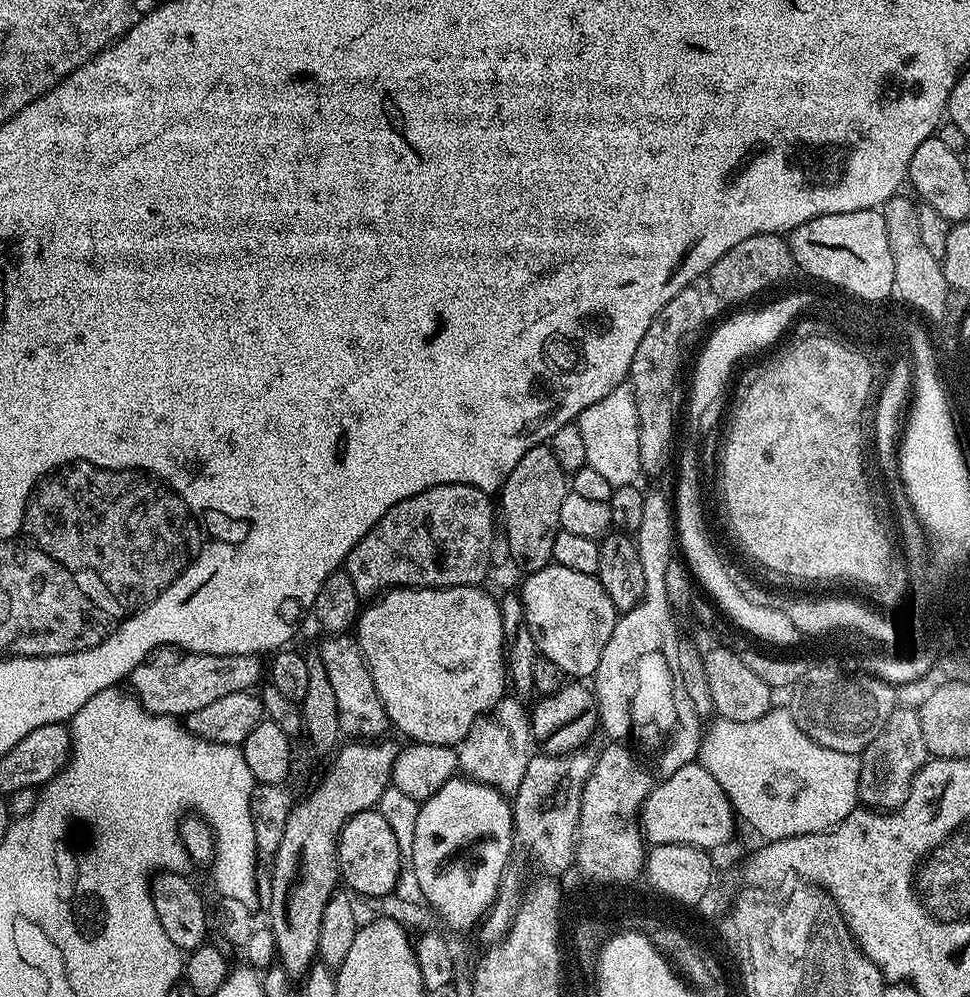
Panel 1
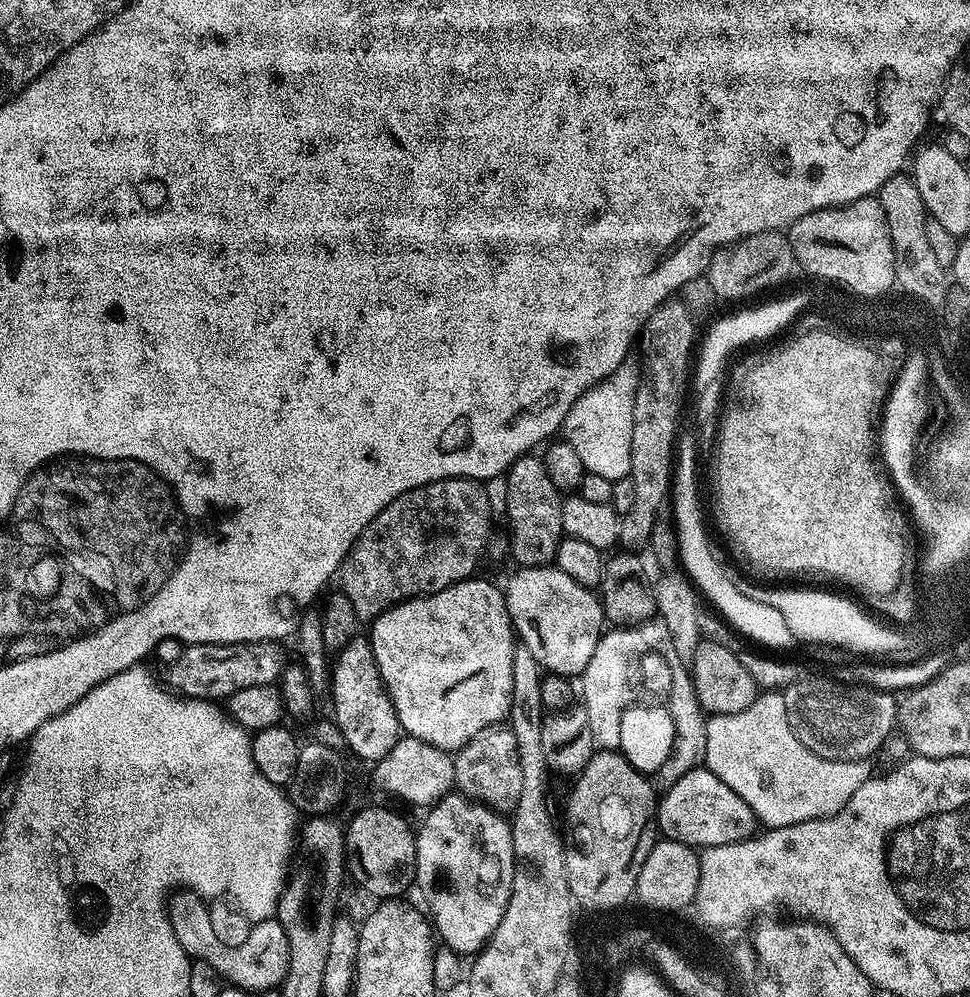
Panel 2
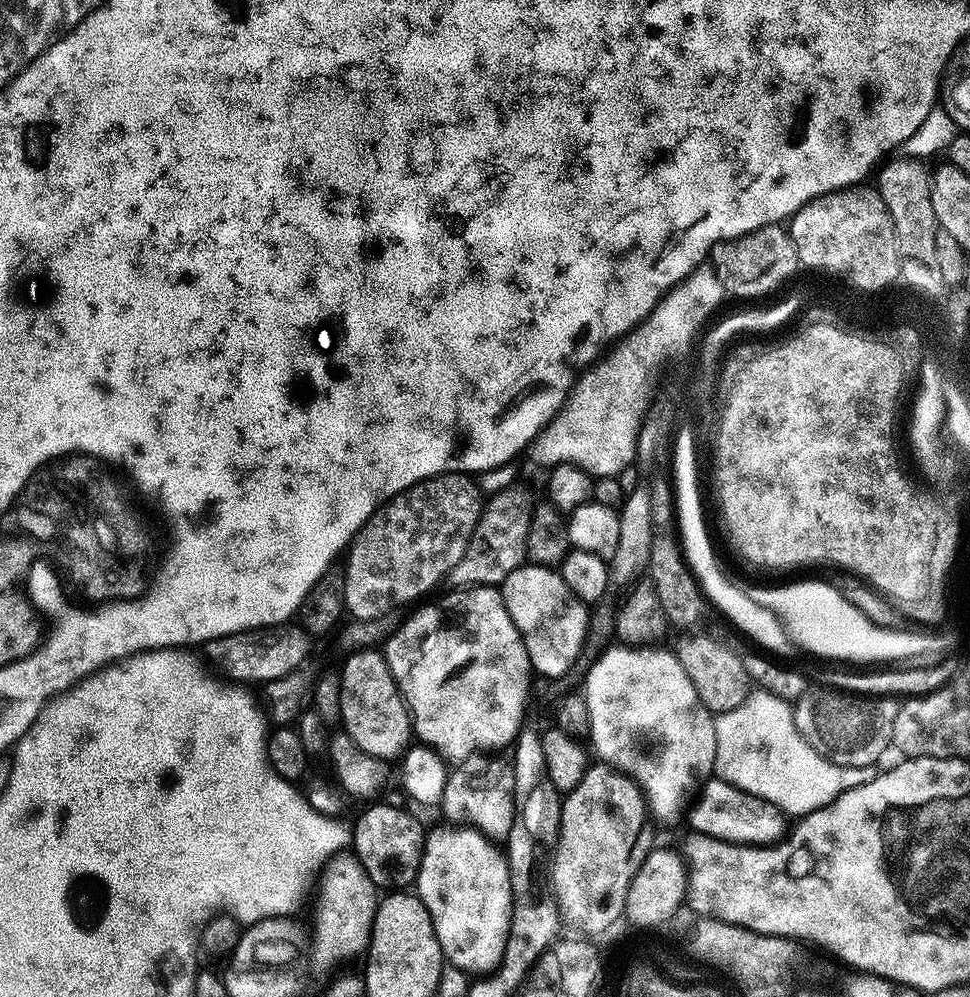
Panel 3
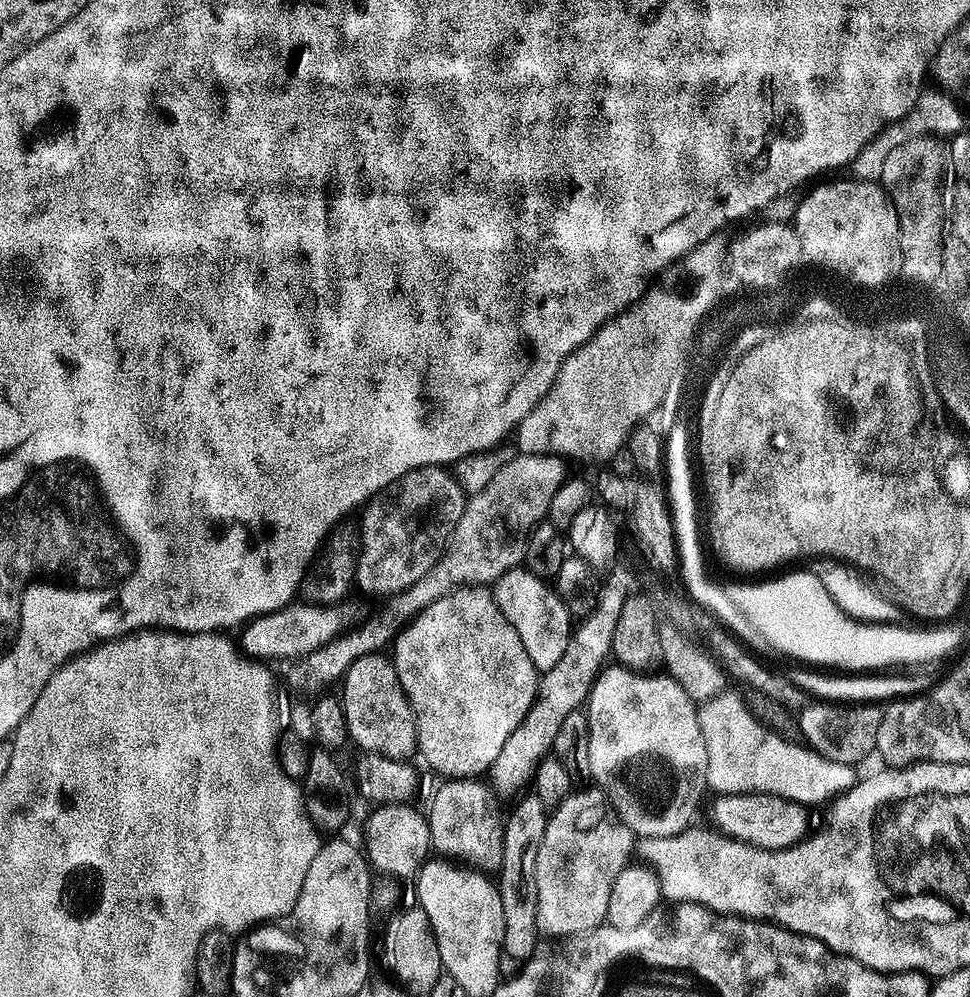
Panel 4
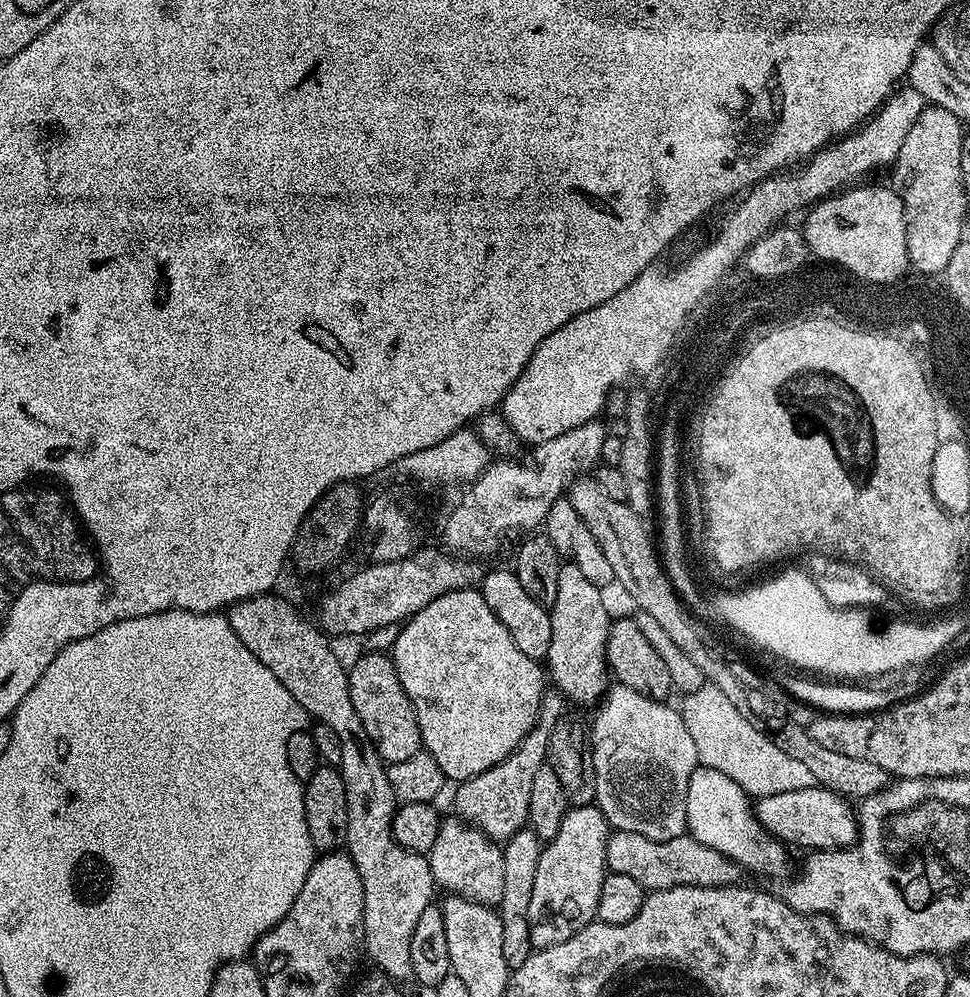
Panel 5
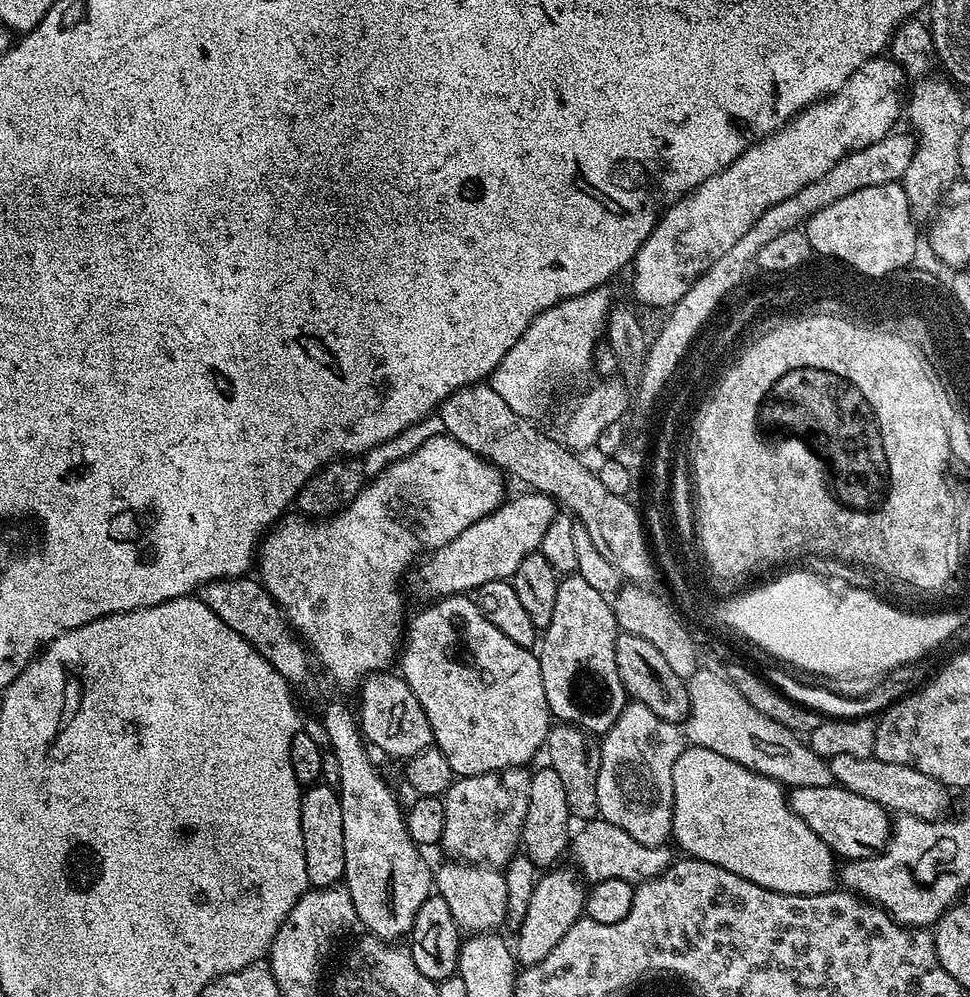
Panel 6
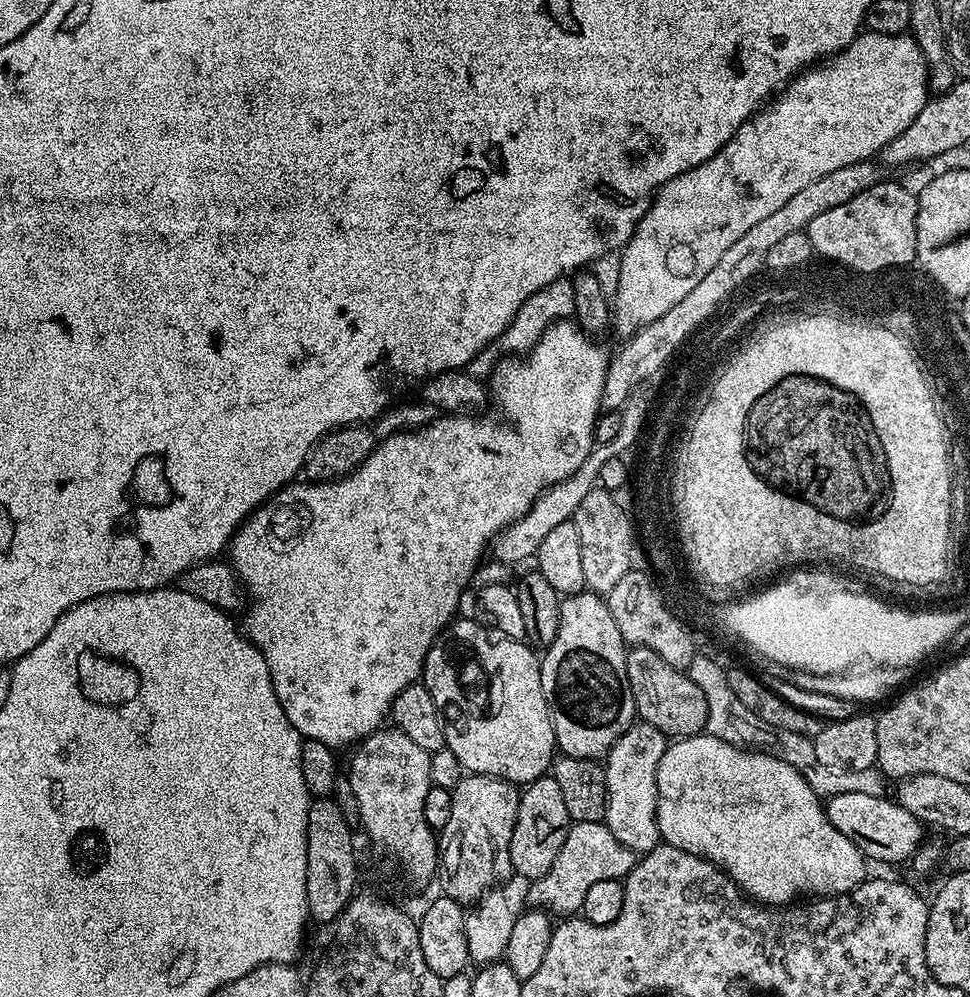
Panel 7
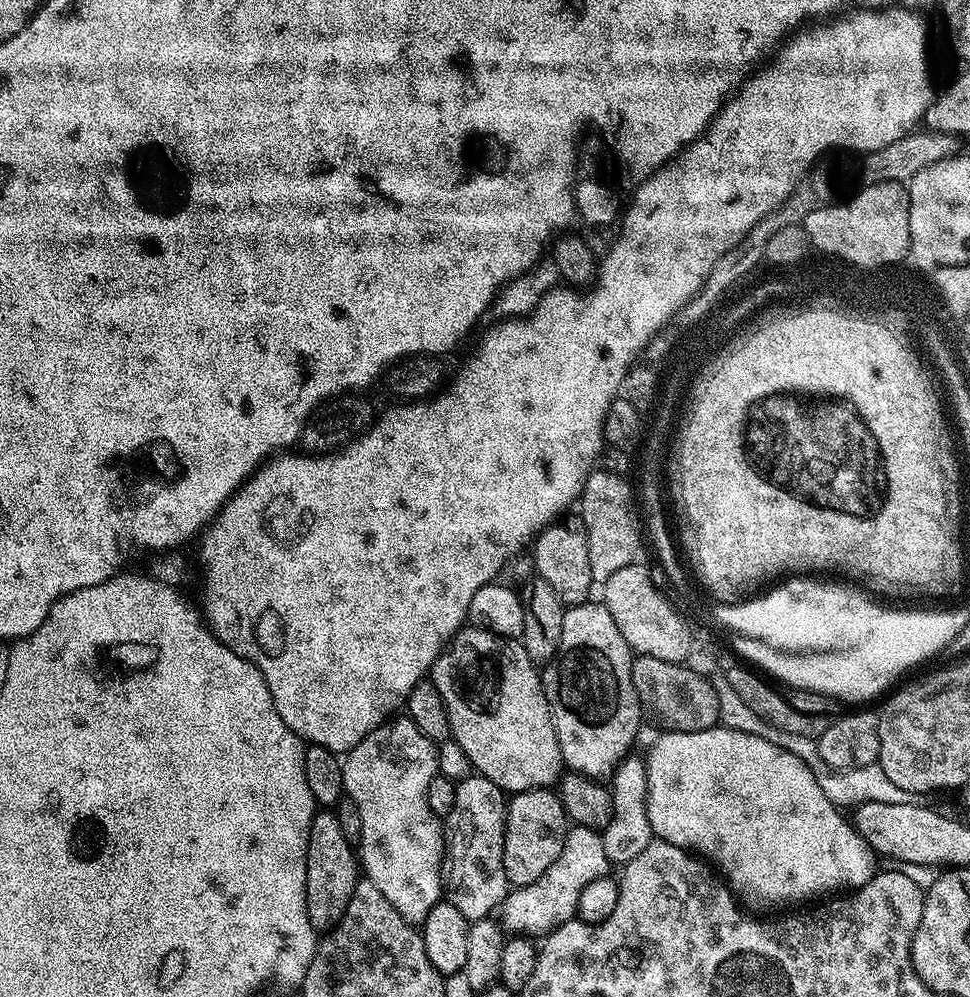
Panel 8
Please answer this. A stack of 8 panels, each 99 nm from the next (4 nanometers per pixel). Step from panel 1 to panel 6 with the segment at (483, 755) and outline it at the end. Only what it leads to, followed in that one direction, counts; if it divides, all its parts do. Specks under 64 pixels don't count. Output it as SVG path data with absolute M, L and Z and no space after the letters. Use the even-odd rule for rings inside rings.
M455 858L445 859L441 868L434 872L434 888L439 896L446 898L454 922L465 933L490 932L499 929L508 918L506 878L499 867L491 864L470 864Z

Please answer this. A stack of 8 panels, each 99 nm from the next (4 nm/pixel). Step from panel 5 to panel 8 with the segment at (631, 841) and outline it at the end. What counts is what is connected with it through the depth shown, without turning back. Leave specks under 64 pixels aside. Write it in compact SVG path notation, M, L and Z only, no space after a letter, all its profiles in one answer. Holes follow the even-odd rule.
M569 827L568 837L564 839L562 846L562 854L558 854L558 858L554 858L553 864L546 869L546 874L542 874L542 878L538 878L538 882L530 882L521 888L513 887L509 891L504 903L498 909L499 923L505 933L511 934L513 937L543 938L558 926L562 926L567 920L573 919L578 910L578 898L582 894L582 889L589 882L594 882L594 878L602 878L609 875L609 872L610 865L606 858L603 835L589 828Z

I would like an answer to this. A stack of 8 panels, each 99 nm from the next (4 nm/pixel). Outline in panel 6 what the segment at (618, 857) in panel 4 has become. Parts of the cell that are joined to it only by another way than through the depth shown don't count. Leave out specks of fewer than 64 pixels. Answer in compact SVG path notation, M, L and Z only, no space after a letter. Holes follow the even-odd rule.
M560 867L545 871L548 873L537 879L534 894L530 894L530 906L526 906L526 918L522 918L522 926L515 933L514 955L524 968L542 962L542 958L562 942L562 934L566 934L566 930L585 915L586 888L581 877L571 867Z

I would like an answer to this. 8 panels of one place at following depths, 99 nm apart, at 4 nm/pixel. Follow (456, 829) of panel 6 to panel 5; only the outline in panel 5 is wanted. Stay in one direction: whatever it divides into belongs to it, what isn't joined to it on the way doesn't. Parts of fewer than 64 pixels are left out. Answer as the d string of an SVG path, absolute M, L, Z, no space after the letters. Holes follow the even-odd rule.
M555 690L545 691L540 699L540 713L536 716L536 724L518 742L518 746L502 762L490 766L482 774L469 780L459 781L456 788L455 815L470 824L480 832L485 832L492 840L503 842L518 834L520 828L528 824L528 811L530 810L530 789L534 787L534 778L538 770L548 759L550 746L550 730L554 730L554 722L565 715L566 697Z

